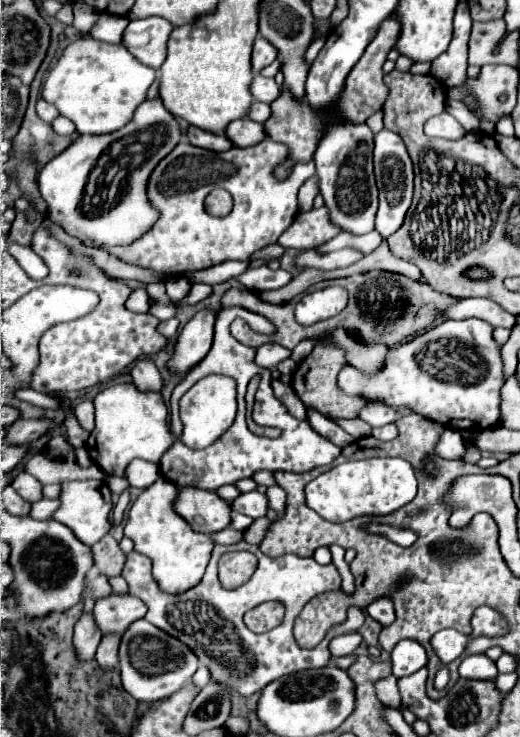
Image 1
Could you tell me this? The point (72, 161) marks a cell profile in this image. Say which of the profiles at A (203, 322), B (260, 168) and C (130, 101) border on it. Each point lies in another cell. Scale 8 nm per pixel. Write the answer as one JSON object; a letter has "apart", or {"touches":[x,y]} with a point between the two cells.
{"A":"apart","B":{"touches":[149,200]},"C":{"touches":[118,128]}}

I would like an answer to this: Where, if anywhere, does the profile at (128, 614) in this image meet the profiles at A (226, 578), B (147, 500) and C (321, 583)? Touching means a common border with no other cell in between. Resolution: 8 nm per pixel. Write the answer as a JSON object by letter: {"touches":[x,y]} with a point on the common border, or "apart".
{"A":"apart","B":"apart","C":{"touches":[142,601]}}

